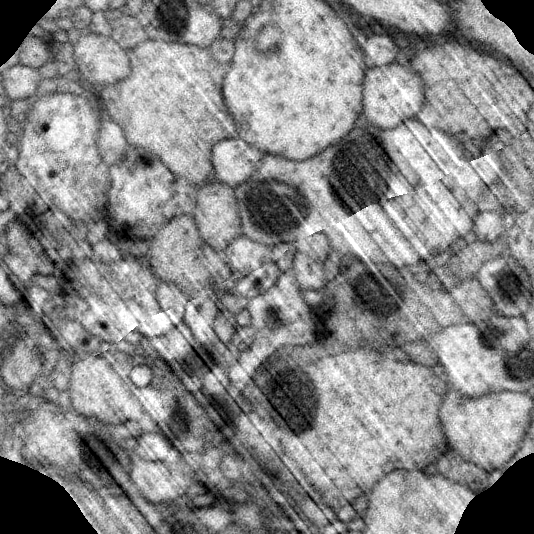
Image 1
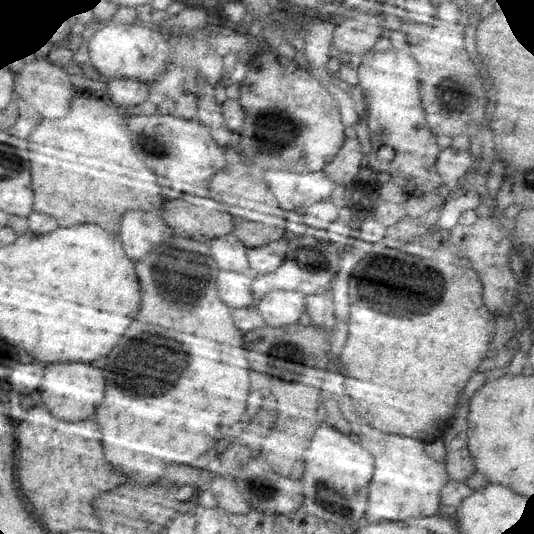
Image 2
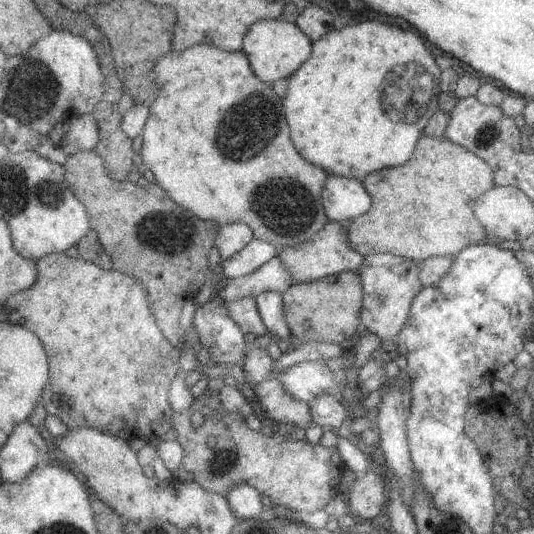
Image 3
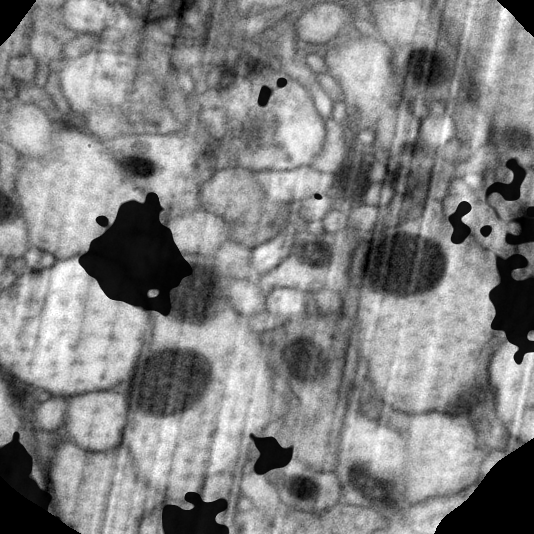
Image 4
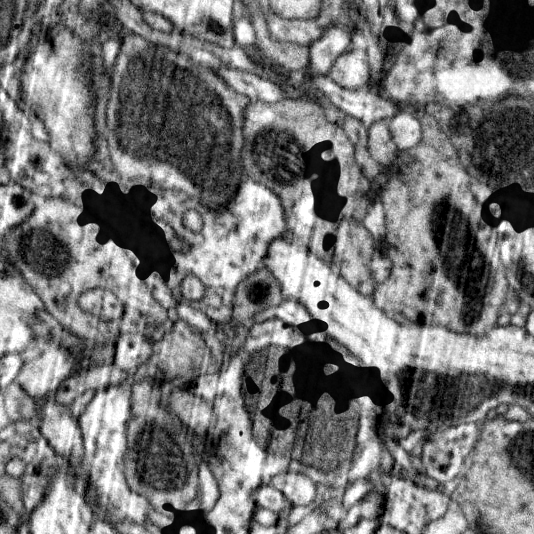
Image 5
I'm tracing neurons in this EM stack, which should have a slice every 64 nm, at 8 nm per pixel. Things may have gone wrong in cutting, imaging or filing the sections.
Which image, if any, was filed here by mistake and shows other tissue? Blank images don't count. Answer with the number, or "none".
5

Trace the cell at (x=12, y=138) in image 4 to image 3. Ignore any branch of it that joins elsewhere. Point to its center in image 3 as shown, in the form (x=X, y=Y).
(x=506, y=213)

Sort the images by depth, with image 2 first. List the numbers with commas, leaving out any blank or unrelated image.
2, 4, 1, 3

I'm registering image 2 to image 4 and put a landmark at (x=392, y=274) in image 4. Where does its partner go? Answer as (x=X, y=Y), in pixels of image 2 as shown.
(x=390, y=294)

